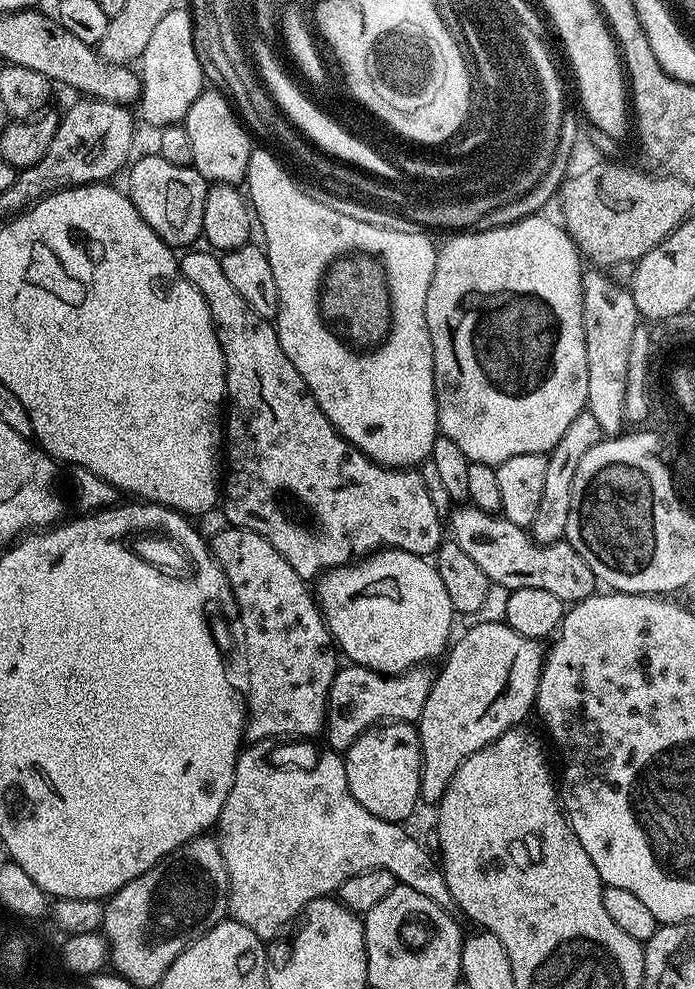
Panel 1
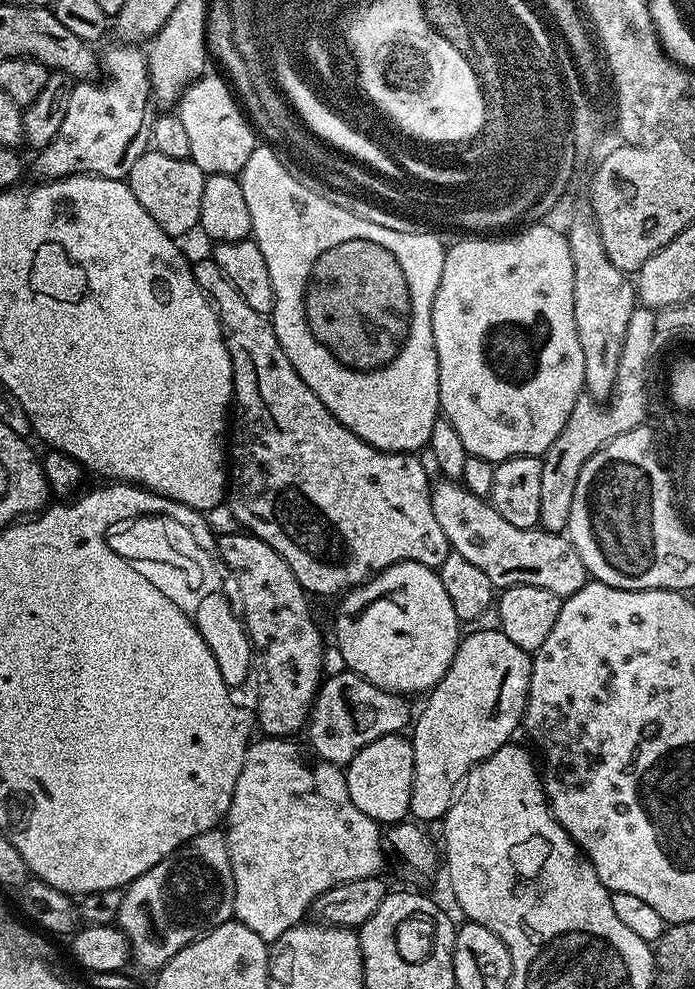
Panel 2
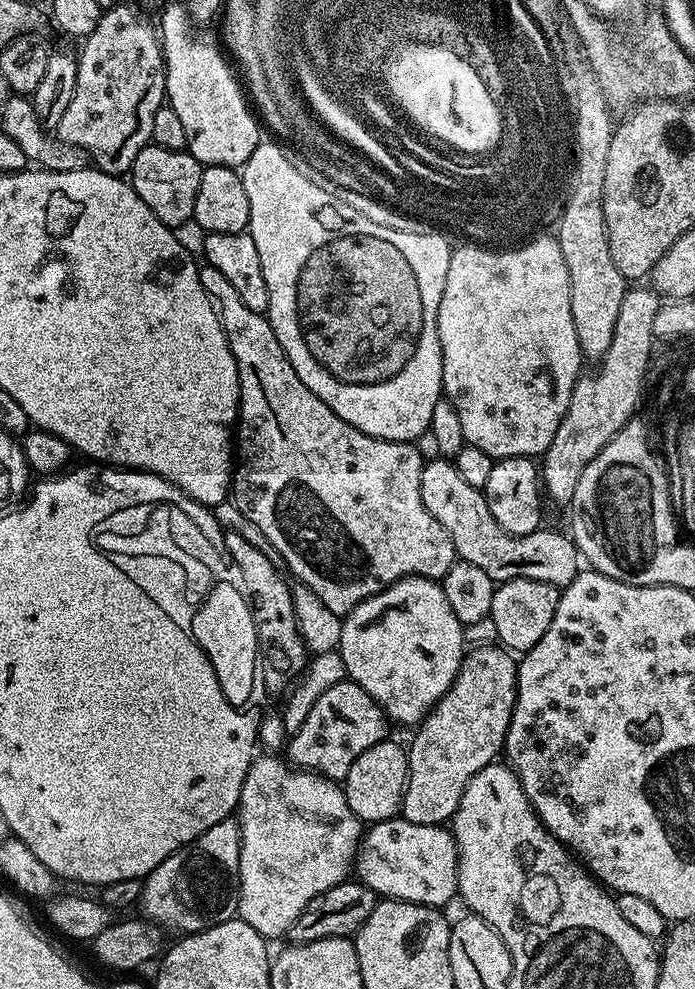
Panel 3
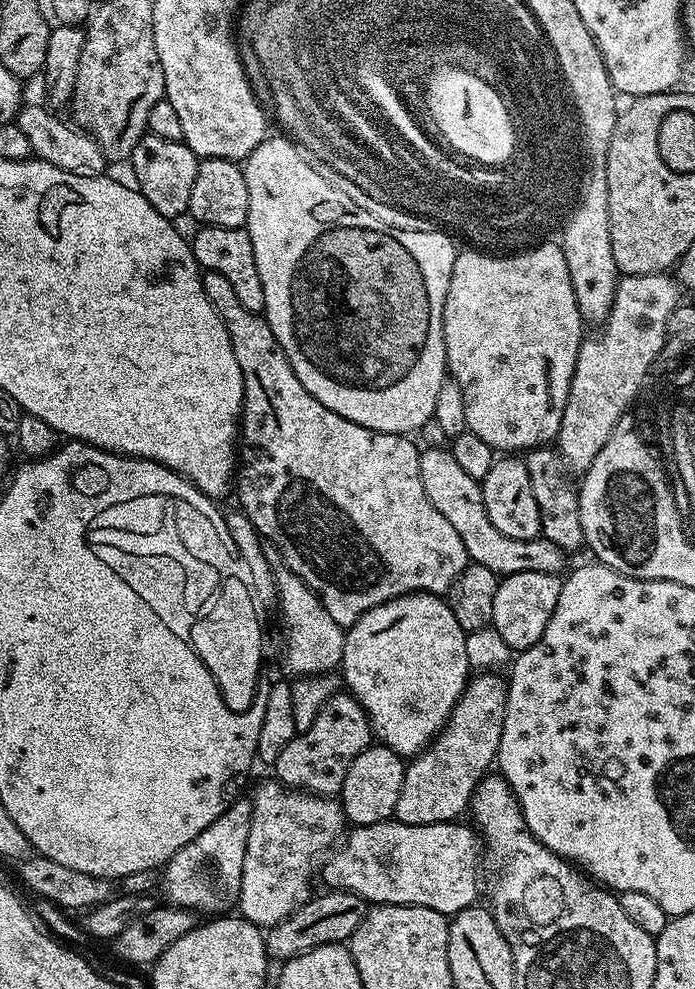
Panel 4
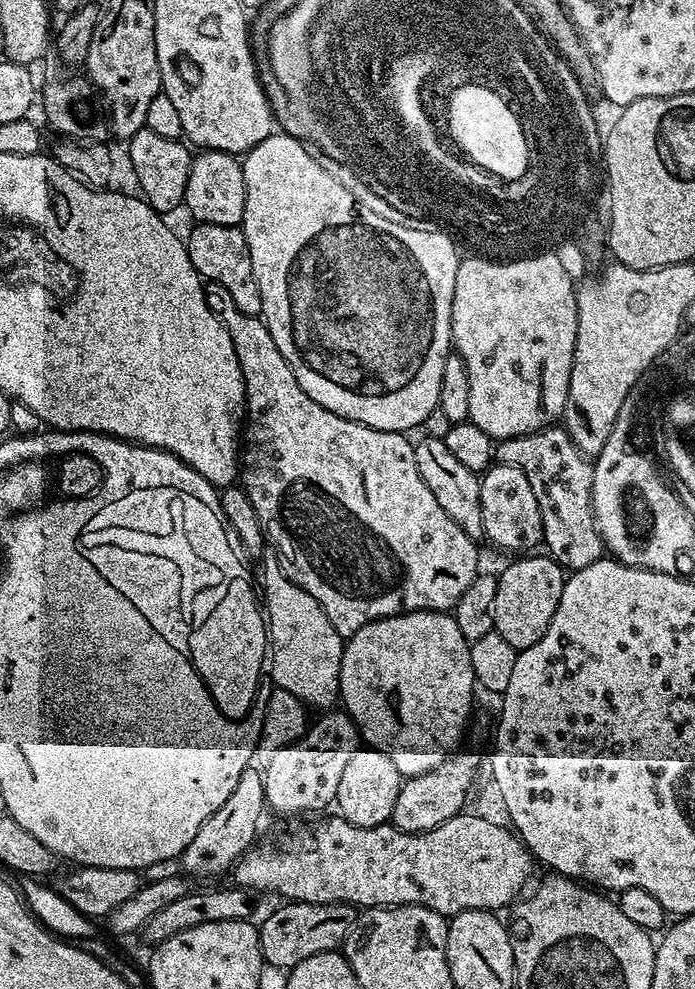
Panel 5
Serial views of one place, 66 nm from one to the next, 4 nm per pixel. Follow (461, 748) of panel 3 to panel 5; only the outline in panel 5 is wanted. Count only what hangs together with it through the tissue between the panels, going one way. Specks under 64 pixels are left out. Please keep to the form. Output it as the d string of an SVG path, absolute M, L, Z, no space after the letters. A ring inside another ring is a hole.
M457 750L434 770L426 774L409 776L401 783L398 802L394 802L394 810L390 823L403 832L429 832L434 826L442 826L450 818L461 815L464 799L476 780L476 771L480 768L480 760L472 752Z

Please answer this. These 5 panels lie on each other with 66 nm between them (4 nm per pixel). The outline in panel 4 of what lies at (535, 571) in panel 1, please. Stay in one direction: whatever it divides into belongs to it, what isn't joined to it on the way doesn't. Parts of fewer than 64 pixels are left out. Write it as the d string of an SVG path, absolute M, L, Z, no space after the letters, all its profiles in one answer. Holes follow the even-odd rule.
M447 447L424 448L421 451L420 477L426 498L430 498L434 510L438 510L438 514L442 514L442 518L446 518L450 526L454 526L458 538L462 538L462 546L466 546L466 554L471 563L486 566L486 570L494 570L500 578L520 574L522 570L538 570L542 574L560 574L565 571L566 554L558 546L554 546L554 542L543 538L506 538L506 534L498 534L498 530L494 530L490 514L486 514L481 481L470 478L470 474L462 471L462 466L454 462Z

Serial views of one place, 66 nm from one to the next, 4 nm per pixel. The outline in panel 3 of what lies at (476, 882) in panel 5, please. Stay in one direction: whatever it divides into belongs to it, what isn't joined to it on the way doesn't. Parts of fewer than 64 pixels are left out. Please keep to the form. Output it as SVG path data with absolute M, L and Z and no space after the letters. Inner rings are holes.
M403 818L380 820L363 833L354 876L359 883L374 890L377 897L443 909L443 904L455 901L458 896L456 840L447 827L439 824L419 824Z

